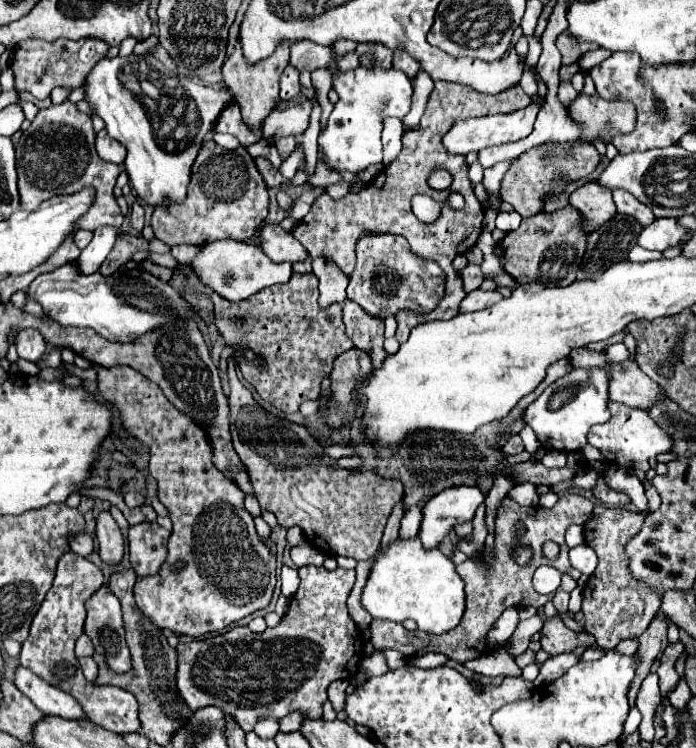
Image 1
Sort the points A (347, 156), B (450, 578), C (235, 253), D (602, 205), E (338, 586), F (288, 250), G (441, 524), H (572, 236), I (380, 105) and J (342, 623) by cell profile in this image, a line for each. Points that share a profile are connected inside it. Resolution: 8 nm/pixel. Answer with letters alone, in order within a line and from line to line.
A I
B
C
D
E J
F
G
H

